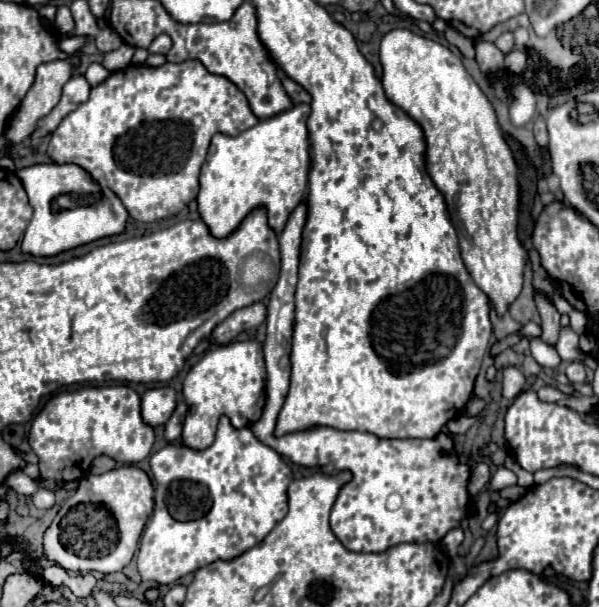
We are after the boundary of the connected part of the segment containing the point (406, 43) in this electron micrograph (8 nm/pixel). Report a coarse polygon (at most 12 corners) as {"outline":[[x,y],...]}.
{"outline":[[381,40],[383,90],[425,134],[461,256],[501,318],[519,298],[517,164],[443,44]]}

